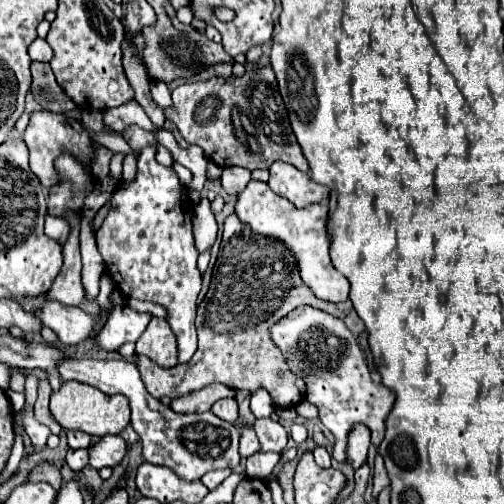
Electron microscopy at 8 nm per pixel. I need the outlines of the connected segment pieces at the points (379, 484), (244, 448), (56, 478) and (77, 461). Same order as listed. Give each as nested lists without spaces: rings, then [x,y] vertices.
[[[377,455],[375,457],[375,469],[373,469],[373,499],[377,501],[377,495],[389,487],[389,477],[387,477],[387,471],[385,471],[385,465],[383,465],[383,457]]]
[[[243,429],[241,433],[241,457],[247,457],[247,455],[253,455],[259,451],[259,441],[257,441],[257,435],[253,429]]]
[[[43,461],[39,465],[35,465],[35,469],[27,475],[27,483],[39,483],[45,482],[49,485],[53,485],[55,489],[61,489],[63,485],[63,477],[61,477],[61,471],[49,463],[49,461]]]
[[[69,449],[67,451],[67,465],[73,469],[73,471],[81,471],[85,465],[87,465],[87,449]]]

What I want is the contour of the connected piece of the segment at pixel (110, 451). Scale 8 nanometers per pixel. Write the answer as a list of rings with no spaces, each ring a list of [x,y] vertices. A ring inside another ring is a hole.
[[[107,435],[101,439],[93,439],[89,447],[89,465],[95,469],[103,467],[115,467],[123,461],[127,453],[127,443],[121,435]]]

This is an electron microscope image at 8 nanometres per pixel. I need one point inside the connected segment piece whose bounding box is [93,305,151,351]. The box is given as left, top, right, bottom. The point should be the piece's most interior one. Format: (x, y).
(124, 324)

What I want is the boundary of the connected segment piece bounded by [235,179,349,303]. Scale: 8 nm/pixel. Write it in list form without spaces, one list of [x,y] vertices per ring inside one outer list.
[[[251,179],[247,187],[237,195],[235,203],[235,215],[241,223],[249,225],[251,231],[271,237],[279,243],[283,243],[289,253],[295,257],[297,271],[303,279],[303,283],[325,301],[345,301],[349,298],[349,281],[333,267],[327,251],[327,233],[325,233],[325,217],[327,217],[327,201],[309,205],[305,209],[297,209],[291,201],[275,195],[267,183]]]

